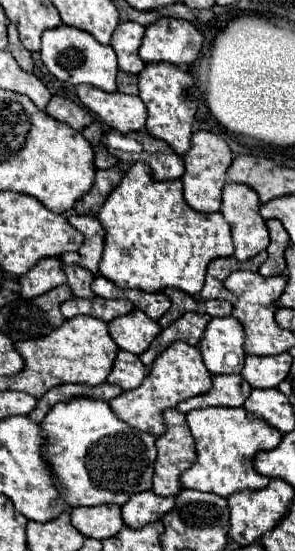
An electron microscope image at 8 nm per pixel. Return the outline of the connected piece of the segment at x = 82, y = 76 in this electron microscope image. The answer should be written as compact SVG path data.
M57 26L43 32L43 44L41 44L41 60L47 66L47 70L61 82L69 82L73 86L77 84L89 84L103 92L115 92L115 78L117 78L117 56L111 46L99 44L91 34L73 28L73 26Z

